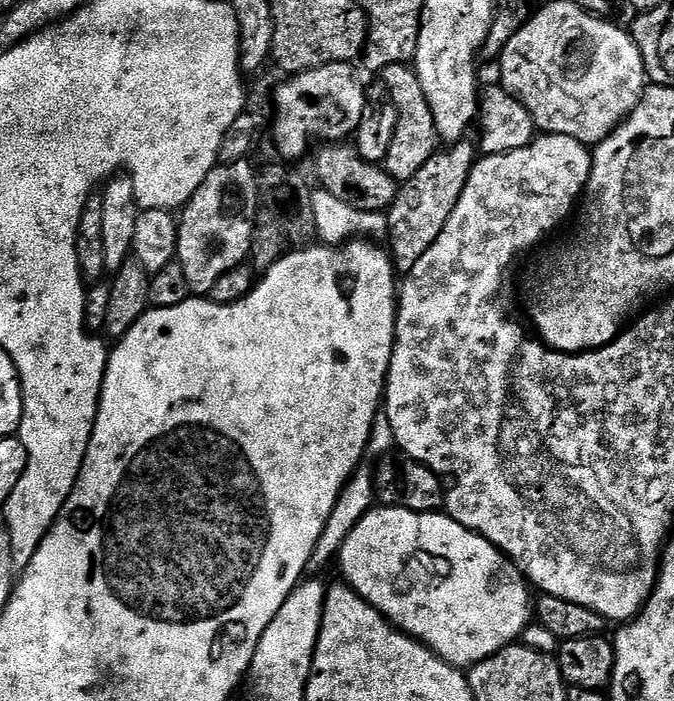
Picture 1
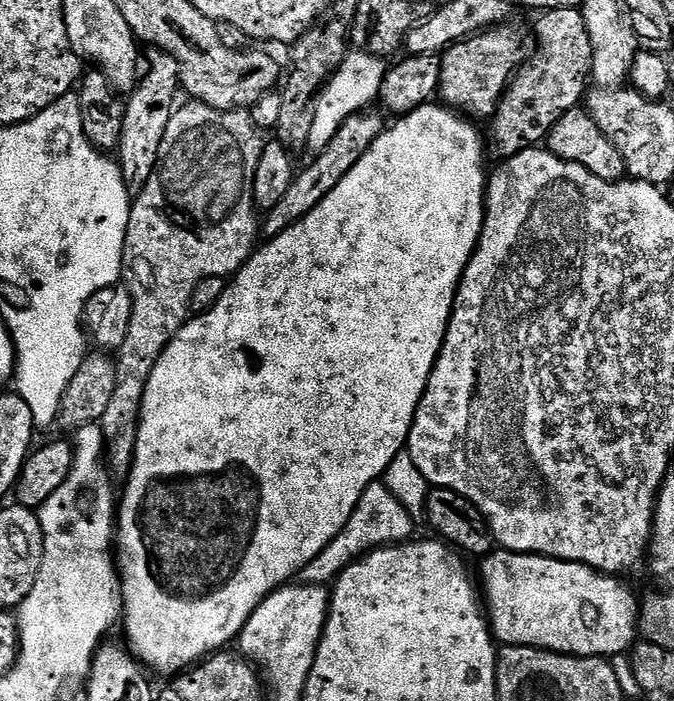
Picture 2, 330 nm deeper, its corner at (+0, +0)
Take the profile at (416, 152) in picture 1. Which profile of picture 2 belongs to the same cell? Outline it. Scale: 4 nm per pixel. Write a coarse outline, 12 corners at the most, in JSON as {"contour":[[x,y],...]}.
{"contour":[[505,22],[440,56],[439,99],[487,121],[534,48]]}

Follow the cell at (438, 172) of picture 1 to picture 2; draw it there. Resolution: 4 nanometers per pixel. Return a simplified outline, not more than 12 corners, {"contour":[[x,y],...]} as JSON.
{"contour":[[549,8],[486,132],[497,161],[543,145],[592,74],[580,8]]}

